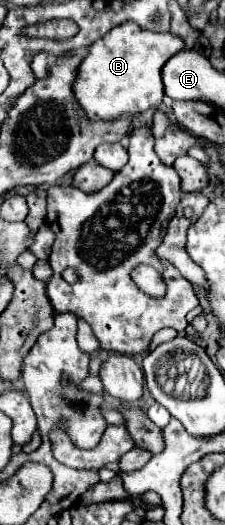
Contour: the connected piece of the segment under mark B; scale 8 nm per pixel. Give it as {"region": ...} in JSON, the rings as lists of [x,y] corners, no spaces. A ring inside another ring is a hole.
{"region":[[[133,22],[117,26],[117,30],[111,30],[105,38],[89,46],[89,52],[73,80],[73,96],[91,122],[113,122],[123,116],[137,116],[161,104],[161,68],[181,48],[183,40],[171,32],[151,34]]]}

